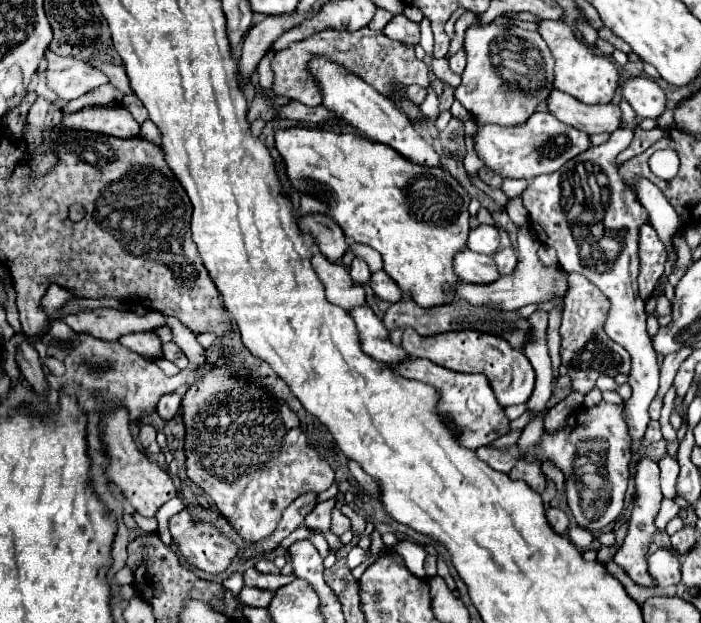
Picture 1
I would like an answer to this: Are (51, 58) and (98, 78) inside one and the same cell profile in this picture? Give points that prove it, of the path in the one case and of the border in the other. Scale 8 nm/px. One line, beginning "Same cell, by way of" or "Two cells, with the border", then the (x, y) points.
Same cell, by way of (76, 67)

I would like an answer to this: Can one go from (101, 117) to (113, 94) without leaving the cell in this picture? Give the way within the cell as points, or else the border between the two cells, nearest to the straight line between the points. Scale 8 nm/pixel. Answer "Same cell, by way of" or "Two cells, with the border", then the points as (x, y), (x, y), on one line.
Two cells, with the border (63, 118), (78, 112), (78, 110), (82, 110), (82, 108), (86, 108), (86, 106), (121, 105)

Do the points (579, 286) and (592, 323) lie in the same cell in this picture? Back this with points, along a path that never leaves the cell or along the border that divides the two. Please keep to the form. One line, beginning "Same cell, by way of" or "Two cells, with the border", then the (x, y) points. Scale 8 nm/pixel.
Same cell, by way of (592, 317)

